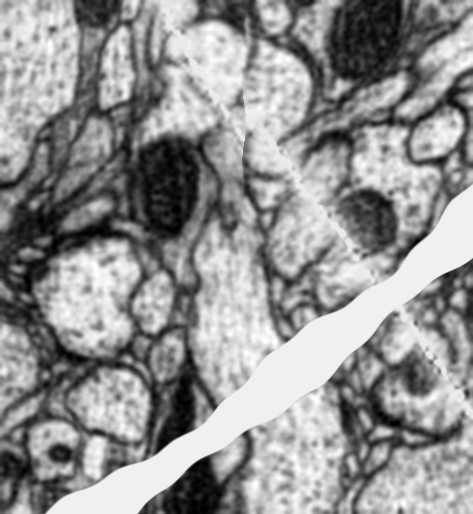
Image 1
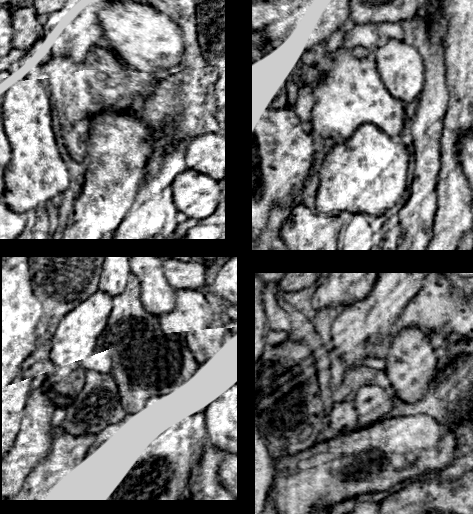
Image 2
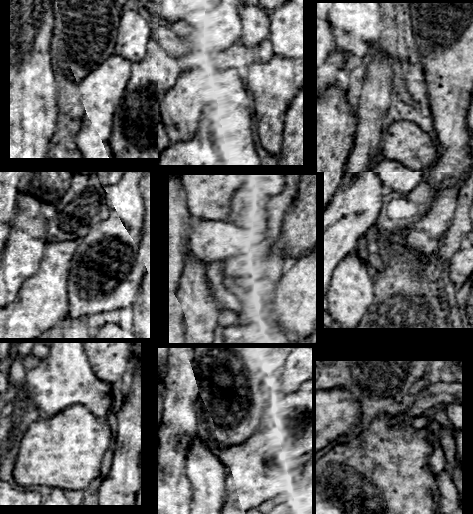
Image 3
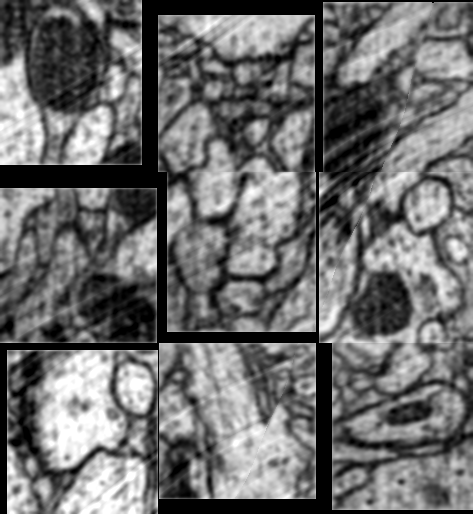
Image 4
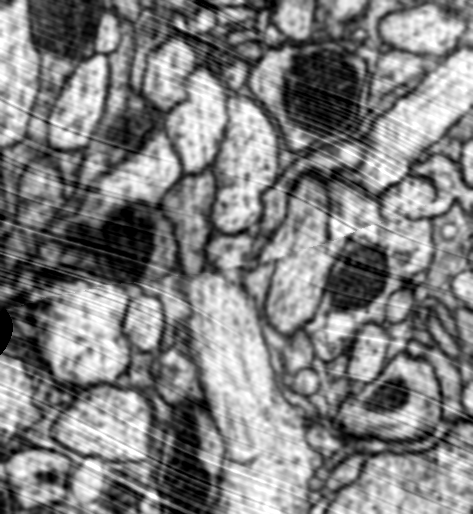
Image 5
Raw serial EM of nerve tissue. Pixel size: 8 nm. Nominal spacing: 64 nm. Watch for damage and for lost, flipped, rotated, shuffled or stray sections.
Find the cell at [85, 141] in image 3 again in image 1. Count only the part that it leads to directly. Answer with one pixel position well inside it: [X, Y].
[116, 82]

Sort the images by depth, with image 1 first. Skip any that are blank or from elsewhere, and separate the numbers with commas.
1, 5, 4, 2, 3

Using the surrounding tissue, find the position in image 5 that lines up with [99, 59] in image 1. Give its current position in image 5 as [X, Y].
[62, 86]

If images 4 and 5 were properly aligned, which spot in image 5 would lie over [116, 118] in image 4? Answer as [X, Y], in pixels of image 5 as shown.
[113, 73]

